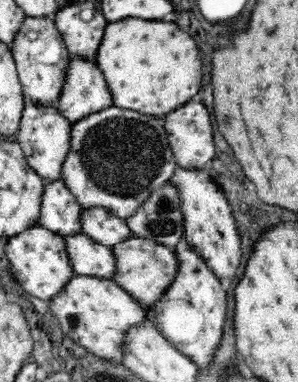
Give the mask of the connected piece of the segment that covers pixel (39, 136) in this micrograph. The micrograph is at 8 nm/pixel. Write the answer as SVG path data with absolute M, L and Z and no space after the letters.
M24 96L16 142L25 153L27 163L44 181L60 178L61 166L70 146L70 135L71 121L58 109L55 102L39 102Z

